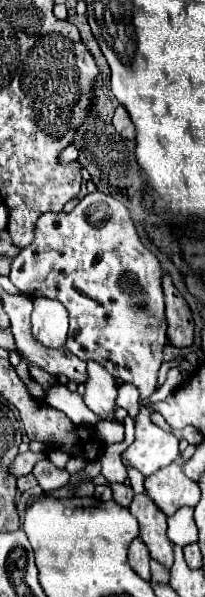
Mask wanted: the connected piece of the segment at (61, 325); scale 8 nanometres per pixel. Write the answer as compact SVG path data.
M35 298L35 308L31 314L33 338L45 348L61 348L67 338L69 314L57 300Z

